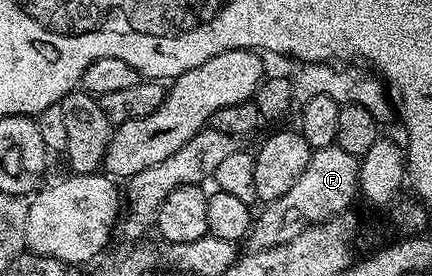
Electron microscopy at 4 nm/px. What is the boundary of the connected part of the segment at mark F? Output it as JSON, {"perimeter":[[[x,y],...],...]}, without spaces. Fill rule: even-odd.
{"perimeter":[[[338,145],[313,150],[307,163],[307,171],[299,175],[299,180],[279,199],[268,202],[260,214],[256,214],[253,228],[247,238],[248,248],[259,252],[295,239],[304,229],[309,229],[320,221],[344,214],[353,200],[358,200],[361,184],[361,162]]]}

